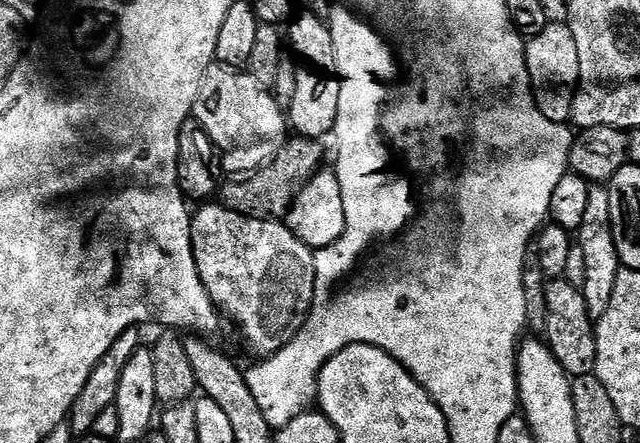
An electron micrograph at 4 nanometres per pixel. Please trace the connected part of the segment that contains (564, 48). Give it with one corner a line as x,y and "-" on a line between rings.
551,22
543,30
539,30
539,34
528,37
525,40
525,61
529,85
533,88
533,98
537,101
537,108
543,114
543,118
551,118
551,122
556,124
569,124
573,94
579,78
579,53
575,46
575,34
571,34
568,23

